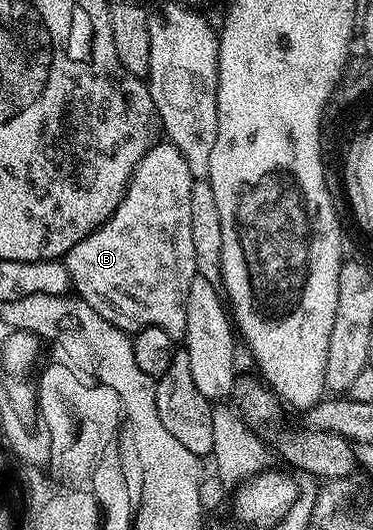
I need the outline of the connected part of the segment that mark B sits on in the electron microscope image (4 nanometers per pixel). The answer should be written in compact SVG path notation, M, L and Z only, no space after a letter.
M168 140L158 141L156 146L151 147L142 156L139 164L133 169L133 174L129 178L129 187L125 190L123 200L115 208L115 212L99 229L92 230L87 237L79 240L79 244L75 244L75 248L66 252L63 261L73 281L72 289L75 291L76 297L91 308L95 308L95 312L99 316L103 316L103 320L107 320L113 326L126 332L136 332L148 326L154 326L155 328L163 328L163 332L167 332L167 336L171 336L175 340L184 339L187 328L187 292L191 292L191 284L194 278L198 277L195 268L195 240L191 240L191 188L194 181L187 168L187 160L183 160L179 148L175 148Z

